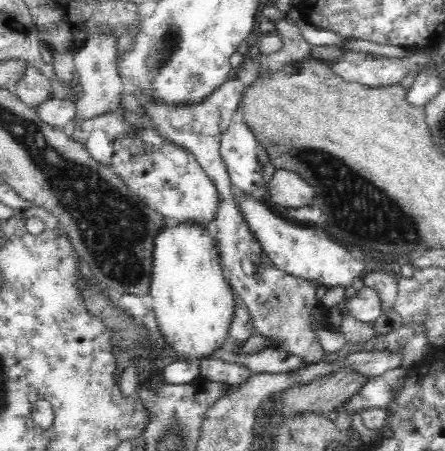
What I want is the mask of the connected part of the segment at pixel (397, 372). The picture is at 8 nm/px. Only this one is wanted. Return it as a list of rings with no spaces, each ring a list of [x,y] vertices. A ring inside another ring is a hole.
[[[399,365],[385,371],[383,375],[368,378],[363,388],[351,396],[343,406],[336,408],[335,427],[342,431],[350,429],[352,415],[358,414],[361,409],[373,407],[385,410],[391,402],[394,402],[406,373],[407,369]]]

